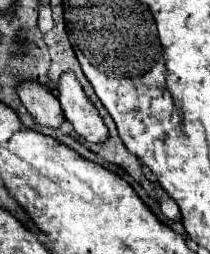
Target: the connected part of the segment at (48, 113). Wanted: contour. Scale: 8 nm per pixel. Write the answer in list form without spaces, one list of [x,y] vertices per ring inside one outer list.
[[[22,83],[20,89],[18,89],[18,95],[20,95],[20,101],[24,103],[24,107],[28,109],[28,113],[32,115],[32,119],[38,125],[58,129],[66,121],[62,109],[60,109],[60,101],[44,85]]]

